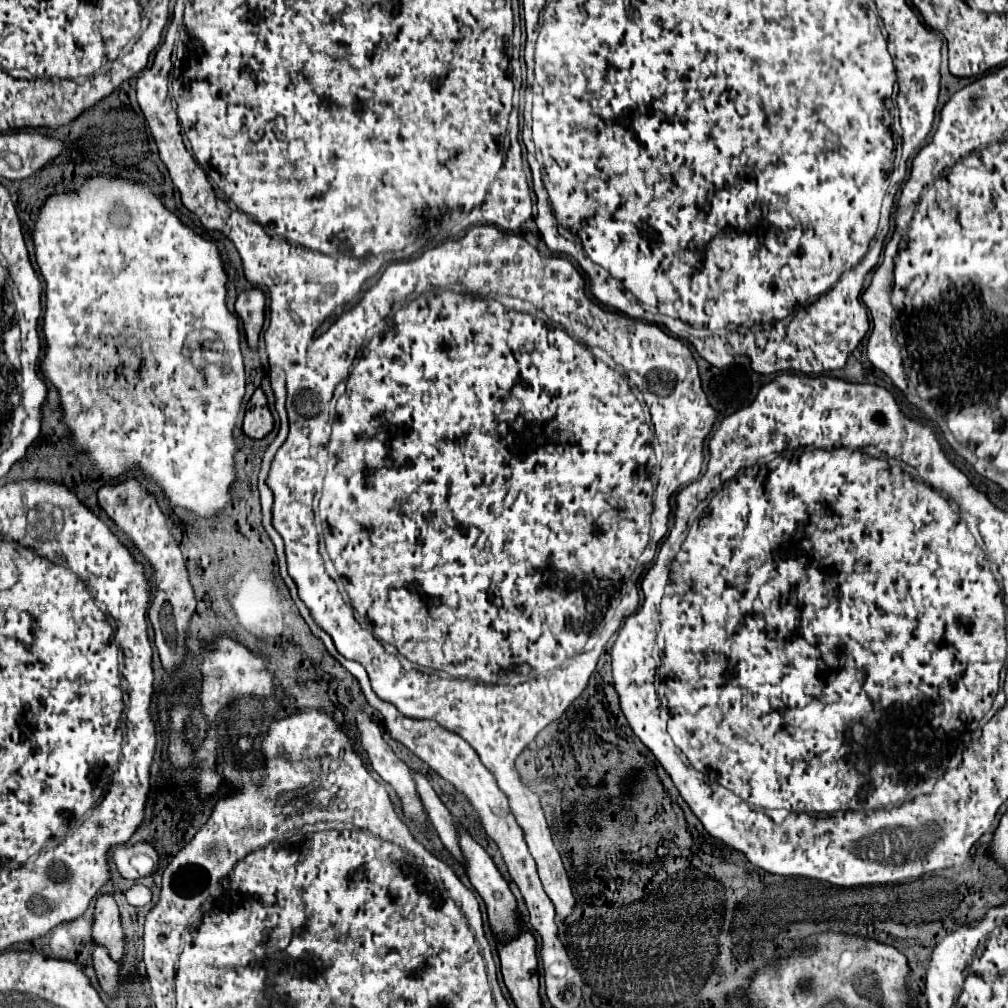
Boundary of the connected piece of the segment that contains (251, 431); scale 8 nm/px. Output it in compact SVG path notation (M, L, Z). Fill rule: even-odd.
M256 388L256 392L250 398L250 408L244 416L244 432L250 438L264 438L274 428L274 418L268 408L268 400L262 388Z

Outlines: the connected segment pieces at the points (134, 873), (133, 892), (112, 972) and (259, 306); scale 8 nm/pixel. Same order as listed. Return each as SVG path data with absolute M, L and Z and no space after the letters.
M136 842L136 844L130 844L130 846L118 846L114 850L112 858L116 862L116 868L118 868L120 876L124 876L128 880L138 880L140 878L138 870L130 864L130 860L134 856L138 856L138 854L146 854L146 856L150 856L154 860L154 864L158 864L158 854L152 848L152 844L148 844L148 842Z
M134 884L134 886L130 886L130 888L126 890L126 900L128 900L132 906L136 906L136 908L148 906L148 904L150 904L150 898L152 898L152 894L150 894L150 890L148 890L144 884Z
M92 942L92 962L94 962L94 970L96 970L96 976L98 976L102 990L106 990L110 996L114 996L116 986L120 982L118 964L110 958L108 950L96 942Z
M260 288L244 290L238 294L236 314L244 322L244 332L250 346L258 344L258 336L264 324L264 306L266 306L266 296Z

